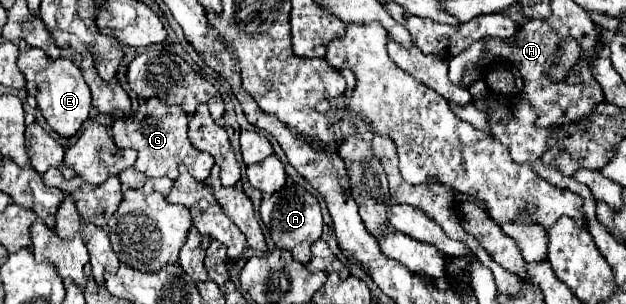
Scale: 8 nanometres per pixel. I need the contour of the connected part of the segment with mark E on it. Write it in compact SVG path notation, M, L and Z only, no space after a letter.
M20 42L18 46L20 46L18 68L24 74L26 90L30 96L36 98L42 116L52 126L52 130L58 132L60 136L64 138L76 136L82 124L88 120L88 114L92 110L90 90L82 78L80 68L74 62L64 60L64 58L52 62L40 48L30 48L26 42Z

